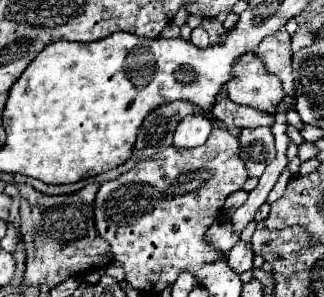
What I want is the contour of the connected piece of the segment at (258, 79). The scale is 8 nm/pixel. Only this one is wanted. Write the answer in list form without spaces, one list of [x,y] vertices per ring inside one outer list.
[[[251,53],[241,55],[233,63],[233,71],[225,83],[225,89],[233,103],[247,105],[269,115],[275,115],[277,105],[285,97],[281,81],[271,75],[265,65]]]

